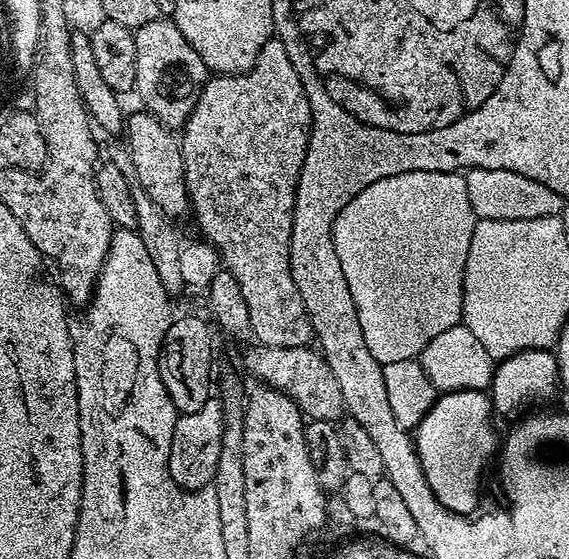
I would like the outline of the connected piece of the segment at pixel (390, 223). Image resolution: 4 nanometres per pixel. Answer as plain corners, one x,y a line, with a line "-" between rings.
417,170
416,172
400,172
396,176
388,176
384,180
376,180
376,184
368,184
364,192
360,192
336,216
334,221
334,247
340,260
340,268
344,271
344,280
348,280
348,292
352,292
352,304
356,304
356,316
360,316
360,332
364,332
364,344
368,344
368,352
376,356
383,367
391,363
412,361
421,355
422,350
442,332
447,332
462,320
462,289
466,272
468,252
472,248
472,234
479,218
472,210
468,200
468,184
461,173
452,170

